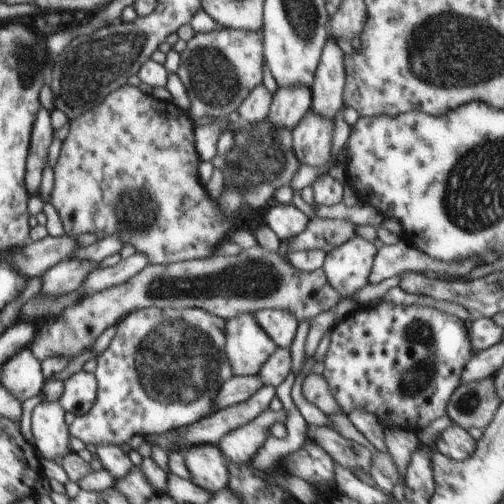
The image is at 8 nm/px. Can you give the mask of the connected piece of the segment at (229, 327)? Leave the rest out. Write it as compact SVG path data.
M243 314L227 319L224 351L234 376L258 375L277 348L253 315Z

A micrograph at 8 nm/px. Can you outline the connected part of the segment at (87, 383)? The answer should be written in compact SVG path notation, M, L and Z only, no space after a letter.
M79 371L63 380L64 390L59 403L65 412L81 417L94 404L97 397L97 380L93 373Z

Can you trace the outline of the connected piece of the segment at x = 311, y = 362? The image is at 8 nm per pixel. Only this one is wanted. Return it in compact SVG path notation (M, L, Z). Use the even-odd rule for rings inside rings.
M314 356L308 357L305 360L302 372L299 372L294 379L294 386L290 390L290 395L292 396L294 405L296 405L308 425L332 428L332 420L318 406L306 400L303 394L303 381L309 374L313 373L312 368L315 364L316 360Z

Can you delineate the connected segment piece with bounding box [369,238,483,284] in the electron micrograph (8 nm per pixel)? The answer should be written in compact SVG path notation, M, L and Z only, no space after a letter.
M404 238L394 245L385 245L377 250L374 264L369 276L370 284L378 284L385 278L392 278L406 271L434 272L448 274L453 277L464 277L470 274L473 268L483 264L483 258L478 255L469 256L461 263L444 263L441 260L428 256L411 246Z

